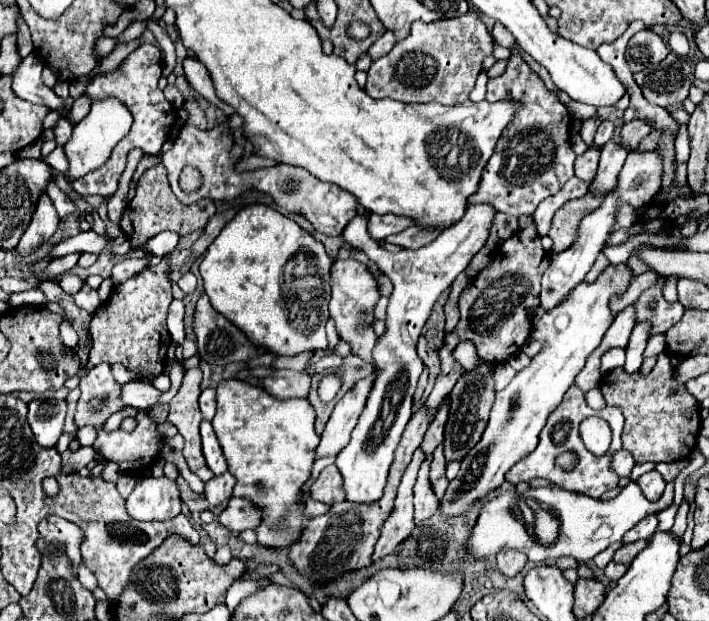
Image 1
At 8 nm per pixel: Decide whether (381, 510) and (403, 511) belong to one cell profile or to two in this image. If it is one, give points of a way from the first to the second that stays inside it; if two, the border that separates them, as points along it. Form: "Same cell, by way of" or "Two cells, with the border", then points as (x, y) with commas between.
Two cells, with the border (372, 564), (372, 554), (379, 540), (381, 529), (395, 508), (395, 499), (403, 473), (412, 461), (414, 452), (418, 448)

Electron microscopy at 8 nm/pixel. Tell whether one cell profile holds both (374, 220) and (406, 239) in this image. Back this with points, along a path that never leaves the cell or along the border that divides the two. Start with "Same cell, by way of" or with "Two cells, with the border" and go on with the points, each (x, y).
Two cells, with the border (384, 241), (387, 237), (389, 237), (389, 235), (400, 233), (401, 231), (407, 229), (407, 227), (412, 227), (414, 224)

